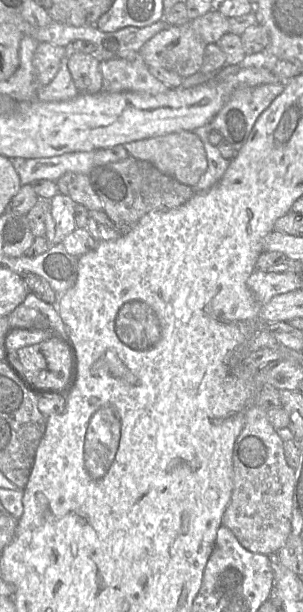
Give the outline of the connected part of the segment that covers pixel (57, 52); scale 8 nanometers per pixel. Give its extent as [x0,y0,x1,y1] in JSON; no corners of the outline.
[33,42,67,86]

